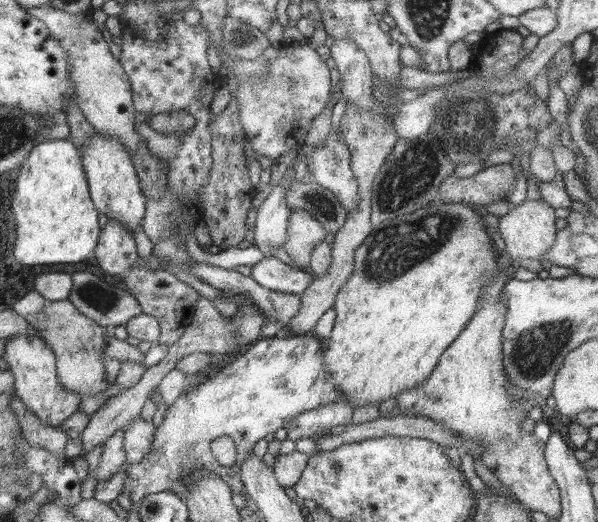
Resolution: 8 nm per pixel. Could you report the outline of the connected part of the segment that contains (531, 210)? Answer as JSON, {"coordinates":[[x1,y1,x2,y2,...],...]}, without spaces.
{"coordinates":[[525,200,519,206,511,207,510,211,499,219,499,231,505,241,506,257,520,259,546,258,548,251,555,245,555,209,541,200]]}

